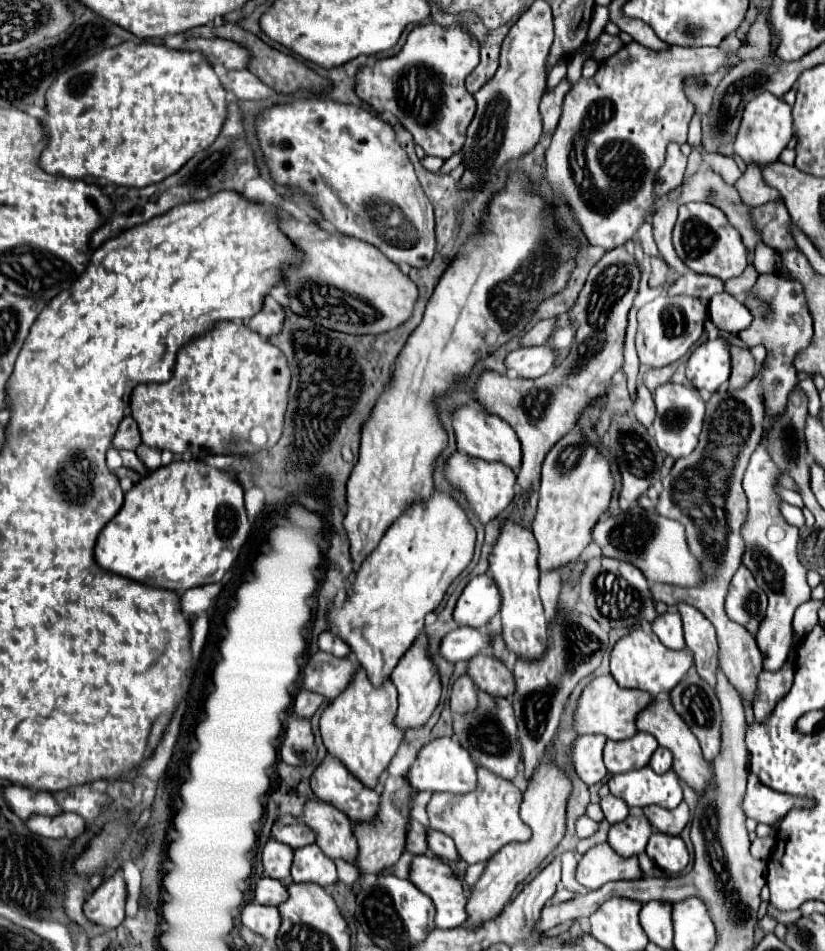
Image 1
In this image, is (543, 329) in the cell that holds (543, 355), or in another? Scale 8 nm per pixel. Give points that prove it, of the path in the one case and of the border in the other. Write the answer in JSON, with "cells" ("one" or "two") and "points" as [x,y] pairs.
{"cells":"two","points":[[520,346],[532,347],[548,343]]}

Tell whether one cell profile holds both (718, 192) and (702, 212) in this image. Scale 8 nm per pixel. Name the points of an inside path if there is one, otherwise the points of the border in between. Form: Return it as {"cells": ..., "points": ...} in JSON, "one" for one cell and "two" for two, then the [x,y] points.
{"cells":"two","points":[[680,204],[690,202],[715,204],[715,207],[719,207],[727,215],[731,225],[742,235],[743,243],[746,244],[751,255]]}

